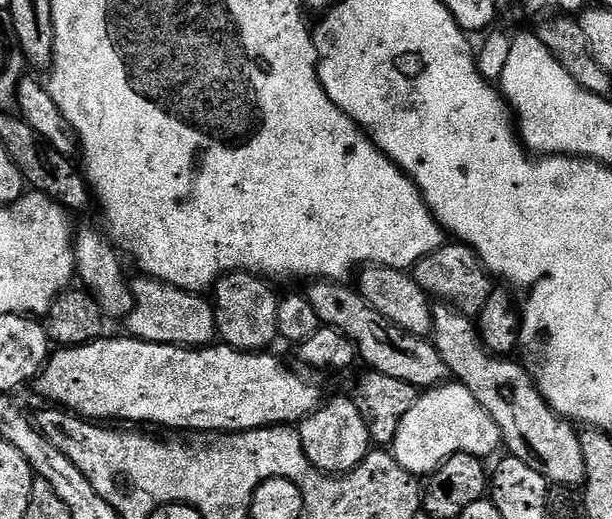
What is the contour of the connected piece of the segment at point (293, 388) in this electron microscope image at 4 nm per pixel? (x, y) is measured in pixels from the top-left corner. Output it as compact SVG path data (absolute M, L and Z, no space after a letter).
M103 337L94 340L92 343L85 343L83 347L63 347L61 349L55 350L51 354L50 358L46 360L45 367L42 368L38 373L38 378L36 380L36 386L38 386L38 391L46 399L51 399L51 404L57 405L59 408L65 409L83 419L89 419L91 421L114 421L110 419L127 419L127 424L130 425L142 425L138 423L159 423L162 427L175 427L178 431L210 431L206 433L233 433L235 431L251 431L257 427L277 427L279 425L294 425L299 421L306 418L307 415L312 414L315 409L320 406L320 400L323 398L322 391L309 379L306 375L301 375L298 371L289 371L276 356L270 355L274 353L259 353L256 351L238 351L235 347L228 347L225 345L207 345L205 347L200 347L197 349L191 349L188 347L174 347L172 345L164 345L163 343L145 343L143 339L136 339L133 337L125 337L126 339L109 339L109 337Z

